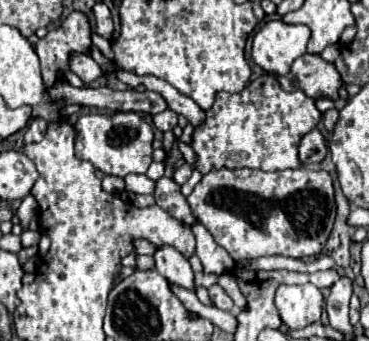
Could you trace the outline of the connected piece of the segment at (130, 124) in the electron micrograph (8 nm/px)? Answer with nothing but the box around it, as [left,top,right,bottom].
[74,111,152,177]

